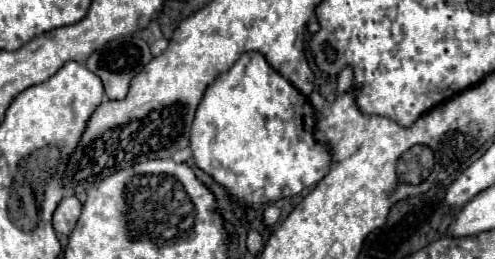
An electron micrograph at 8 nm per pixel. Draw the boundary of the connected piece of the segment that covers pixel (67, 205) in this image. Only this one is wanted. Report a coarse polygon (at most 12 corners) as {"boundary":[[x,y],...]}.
{"boundary":[[75,196],[59,202],[53,214],[57,234],[69,234],[81,214]]}

